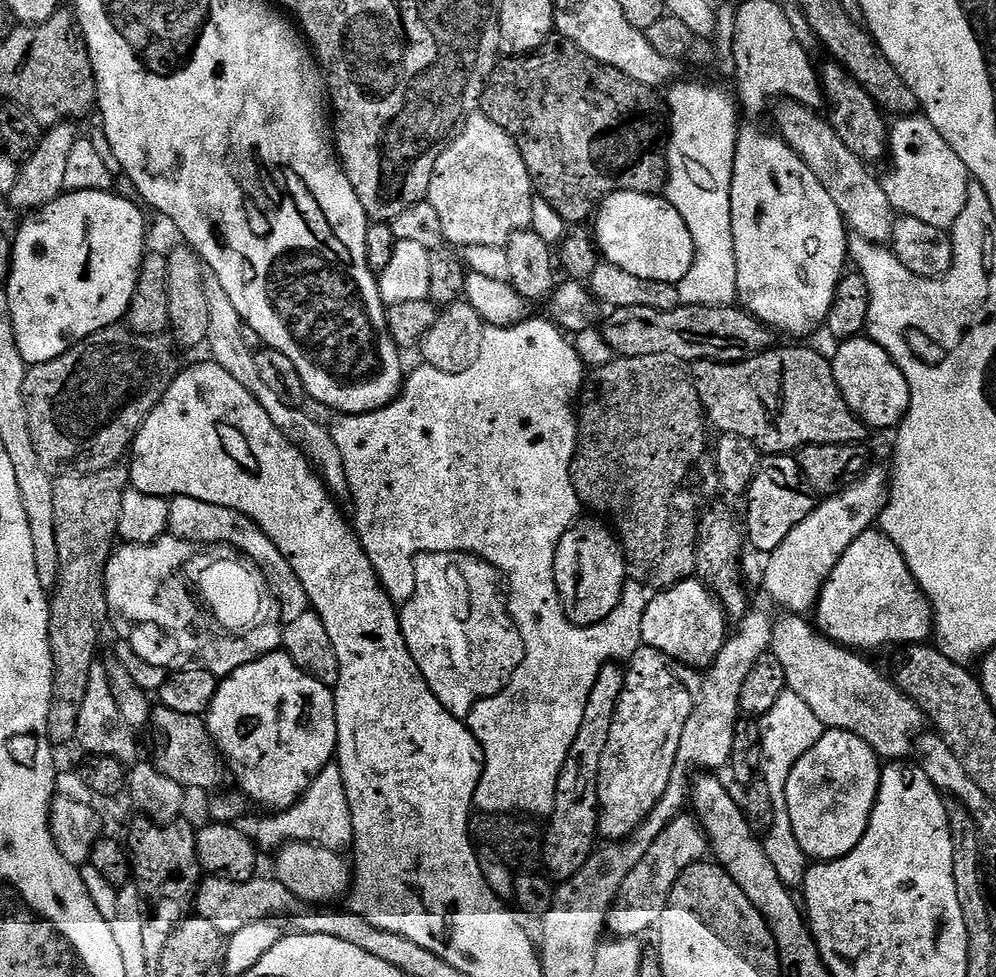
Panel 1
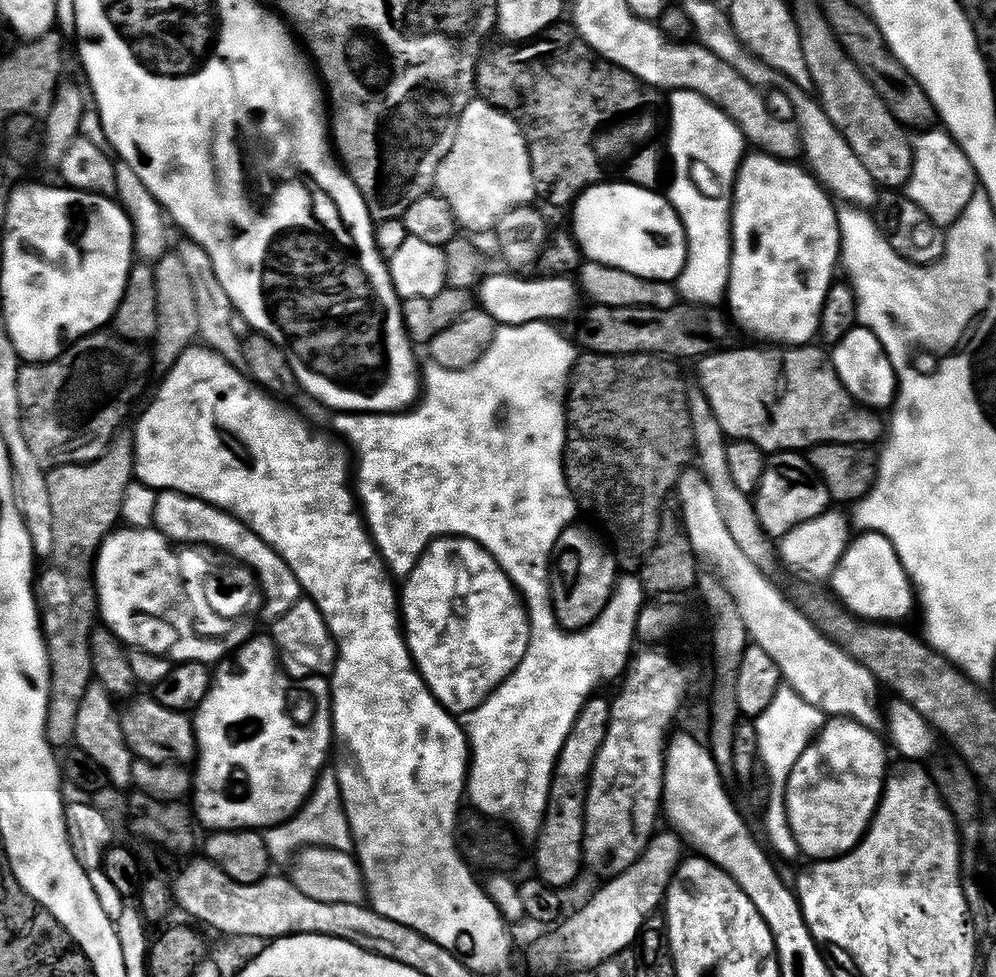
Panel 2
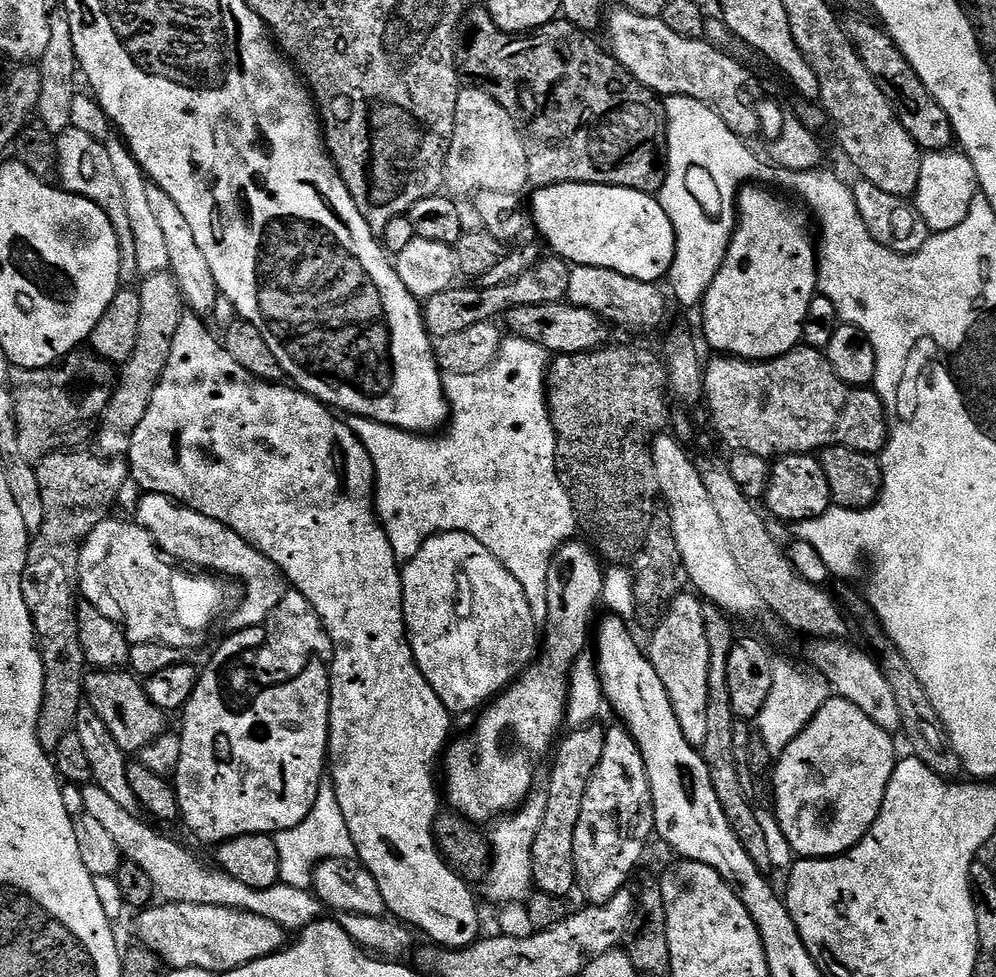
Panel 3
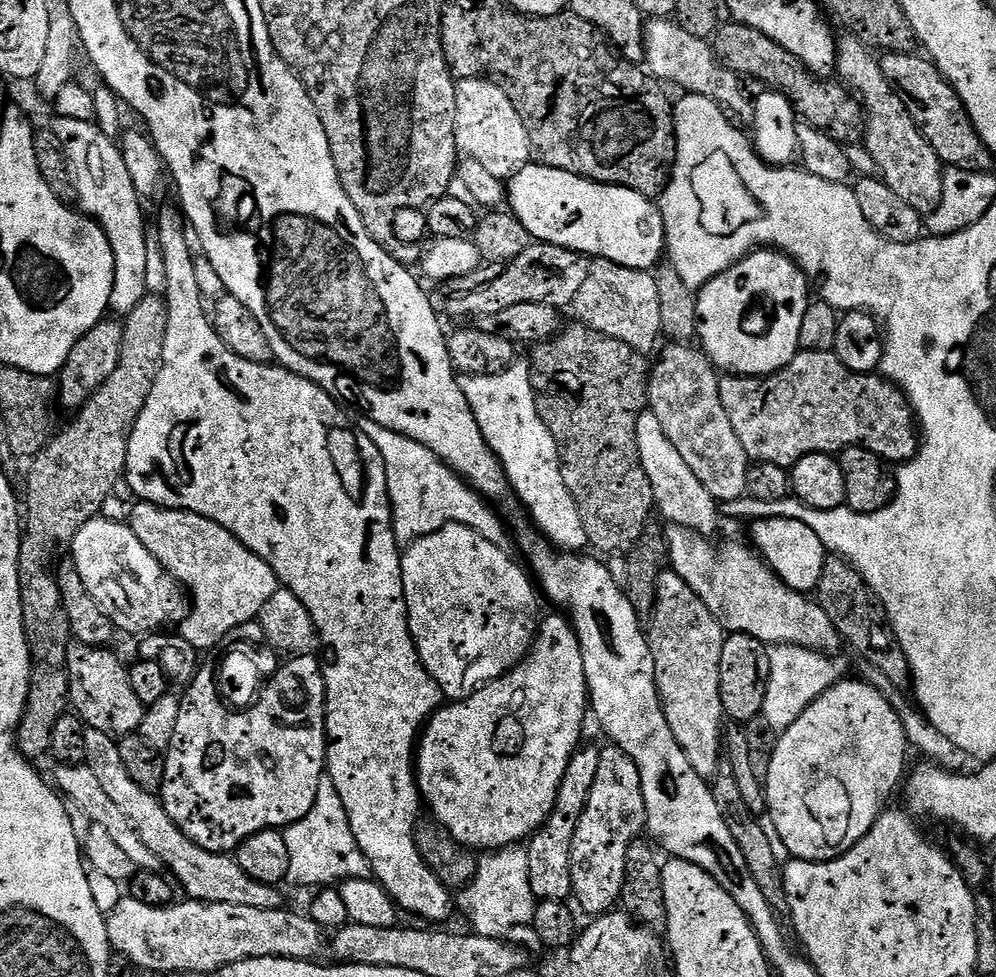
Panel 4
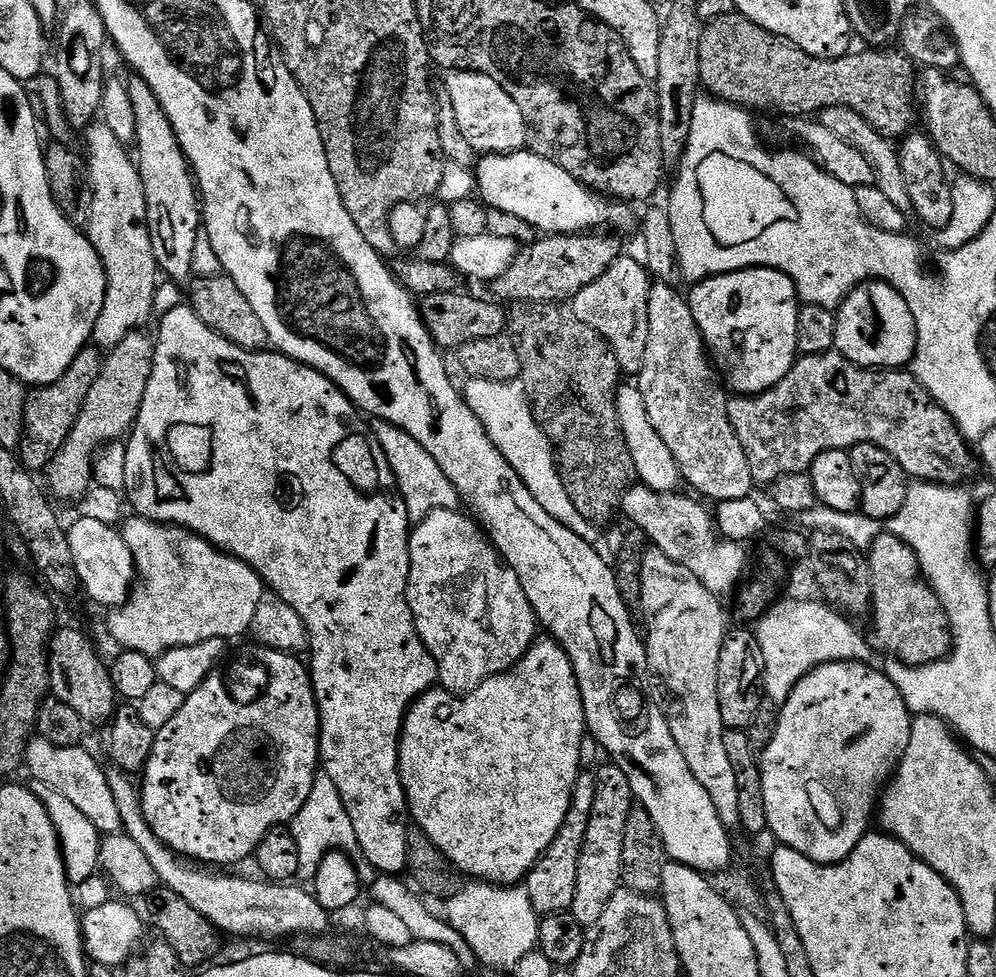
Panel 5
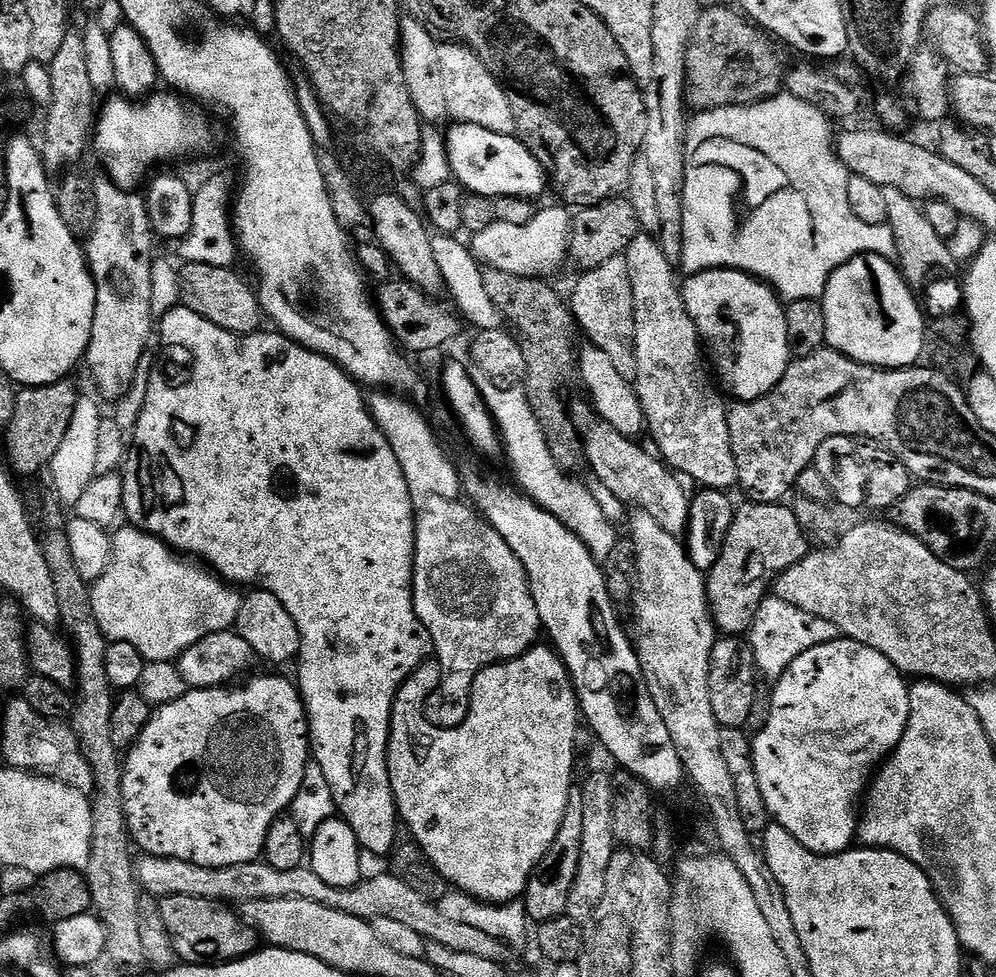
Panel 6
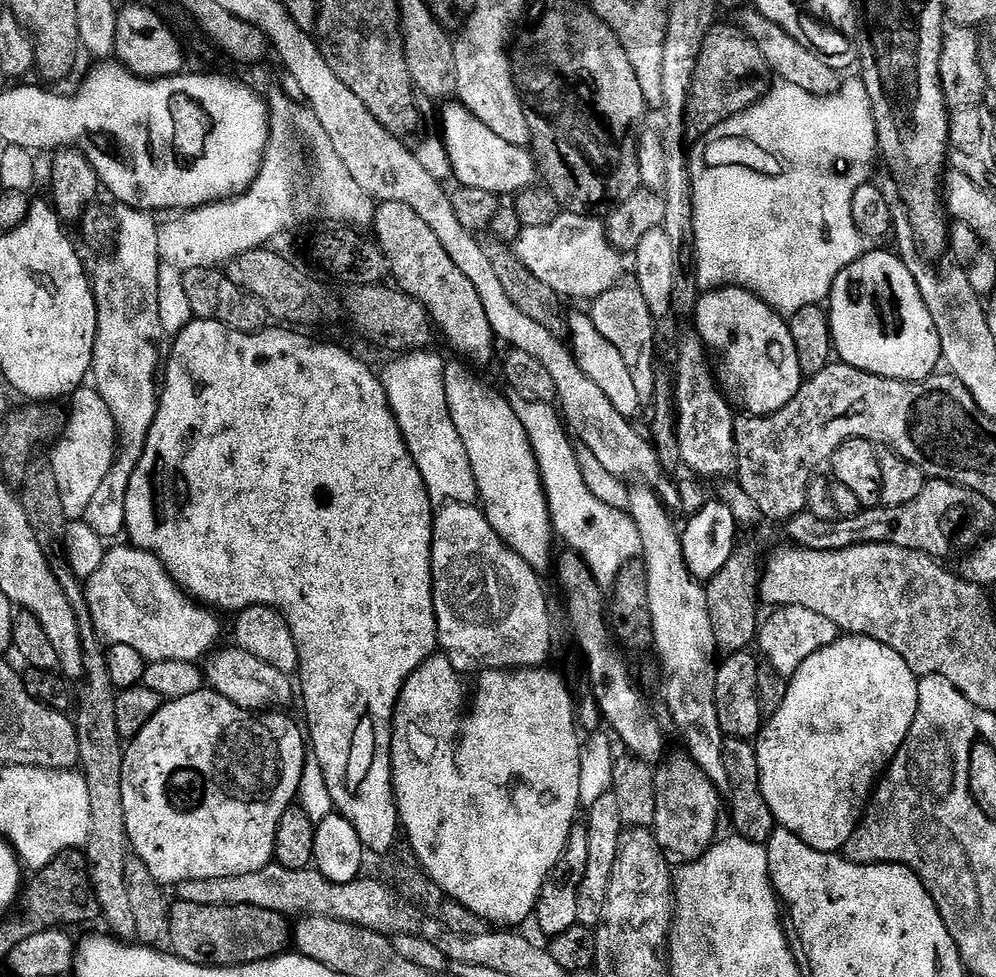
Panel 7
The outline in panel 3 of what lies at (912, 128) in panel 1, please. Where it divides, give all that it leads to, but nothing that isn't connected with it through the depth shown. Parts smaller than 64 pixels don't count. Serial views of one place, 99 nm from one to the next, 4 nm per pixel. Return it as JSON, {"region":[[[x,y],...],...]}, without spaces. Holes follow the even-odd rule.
{"region":[[[960,150],[929,152],[924,156],[914,203],[922,218],[926,218],[929,233],[935,234],[961,224],[968,217],[979,192],[980,179],[976,176],[974,162],[968,155]]]}

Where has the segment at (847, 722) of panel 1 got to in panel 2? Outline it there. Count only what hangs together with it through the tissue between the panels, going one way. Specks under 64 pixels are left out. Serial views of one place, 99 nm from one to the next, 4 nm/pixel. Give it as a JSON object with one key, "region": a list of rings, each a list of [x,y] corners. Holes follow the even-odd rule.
{"region":[[[699,470],[681,471],[674,492],[677,497],[680,495],[679,511],[692,549],[703,563],[705,560],[709,564],[707,567],[733,596],[751,643],[766,650],[766,654],[778,662],[778,670],[787,687],[794,689],[806,698],[806,702],[820,708],[829,717],[857,720],[859,724],[875,729],[879,720],[881,723],[882,716],[876,713],[875,706],[864,693],[864,669],[843,648],[818,631],[799,607],[794,608],[784,600],[783,594],[768,581],[771,579],[765,572],[754,566],[742,550],[738,550],[734,538],[730,538],[730,530],[726,530],[726,522],[718,510],[718,498],[714,498],[714,490],[710,490],[710,482],[706,482]]]}

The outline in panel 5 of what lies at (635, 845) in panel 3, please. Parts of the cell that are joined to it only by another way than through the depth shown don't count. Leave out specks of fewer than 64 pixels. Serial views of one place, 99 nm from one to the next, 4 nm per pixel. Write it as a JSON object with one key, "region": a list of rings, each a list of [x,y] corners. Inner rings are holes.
{"region":[[[608,762],[608,765],[600,772],[600,789],[596,792],[596,805],[592,808],[592,817],[588,820],[588,833],[583,833],[582,847],[580,849],[580,865],[578,865],[578,882],[576,883],[576,893],[574,902],[570,909],[570,914],[579,924],[590,925],[598,922],[602,918],[602,910],[607,907],[610,898],[617,893],[622,882],[622,834],[626,832],[626,818],[634,807],[634,797],[632,787],[622,774],[622,770],[617,768],[615,763]]]}

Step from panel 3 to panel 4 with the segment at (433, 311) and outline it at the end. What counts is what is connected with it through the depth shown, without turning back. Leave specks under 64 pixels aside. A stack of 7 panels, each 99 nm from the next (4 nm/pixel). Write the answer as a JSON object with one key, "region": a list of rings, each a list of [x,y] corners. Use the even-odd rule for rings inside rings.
{"region":[[[533,242],[529,248],[522,250],[522,254],[518,254],[518,258],[504,264],[502,274],[494,282],[489,282],[479,287],[478,290],[473,290],[461,296],[447,297],[448,312],[452,316],[481,316],[481,318],[487,318],[501,313],[502,310],[509,309],[510,306],[521,305],[522,303],[544,303],[546,306],[564,310],[574,302],[578,290],[582,290],[582,286],[586,283],[586,274],[590,274],[592,266],[593,261],[580,252],[562,246],[554,246],[553,244]]]}

